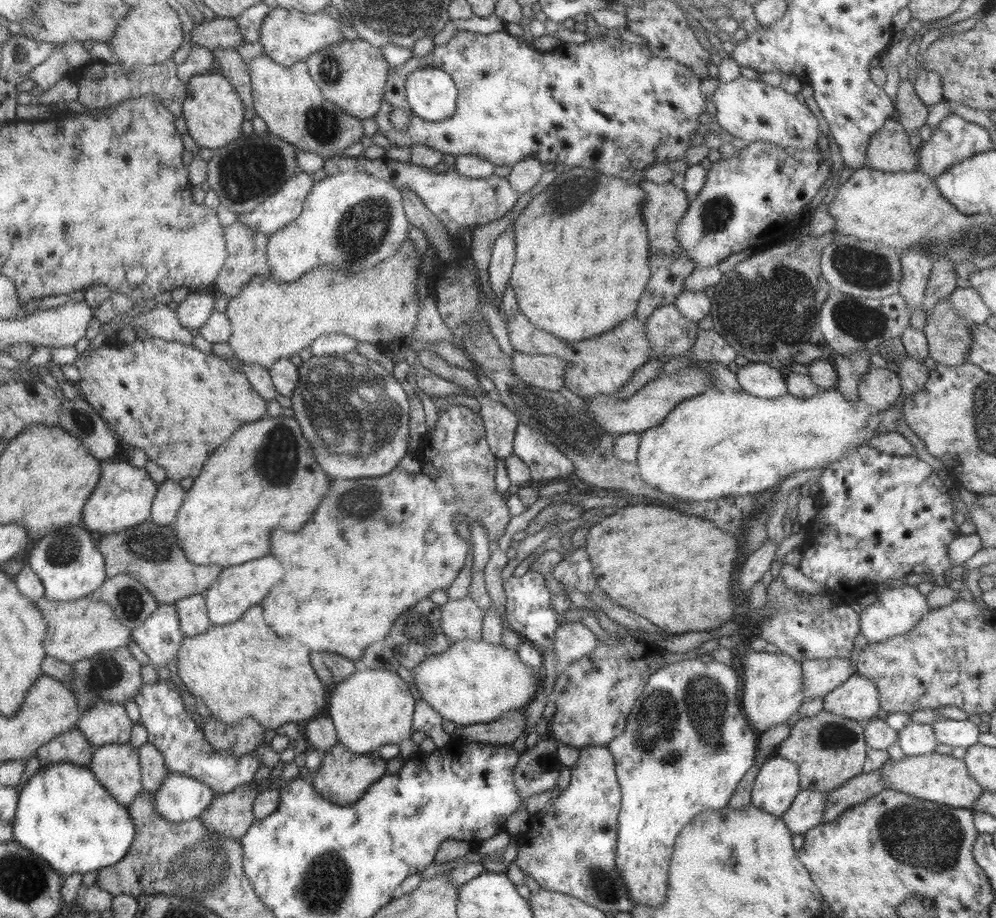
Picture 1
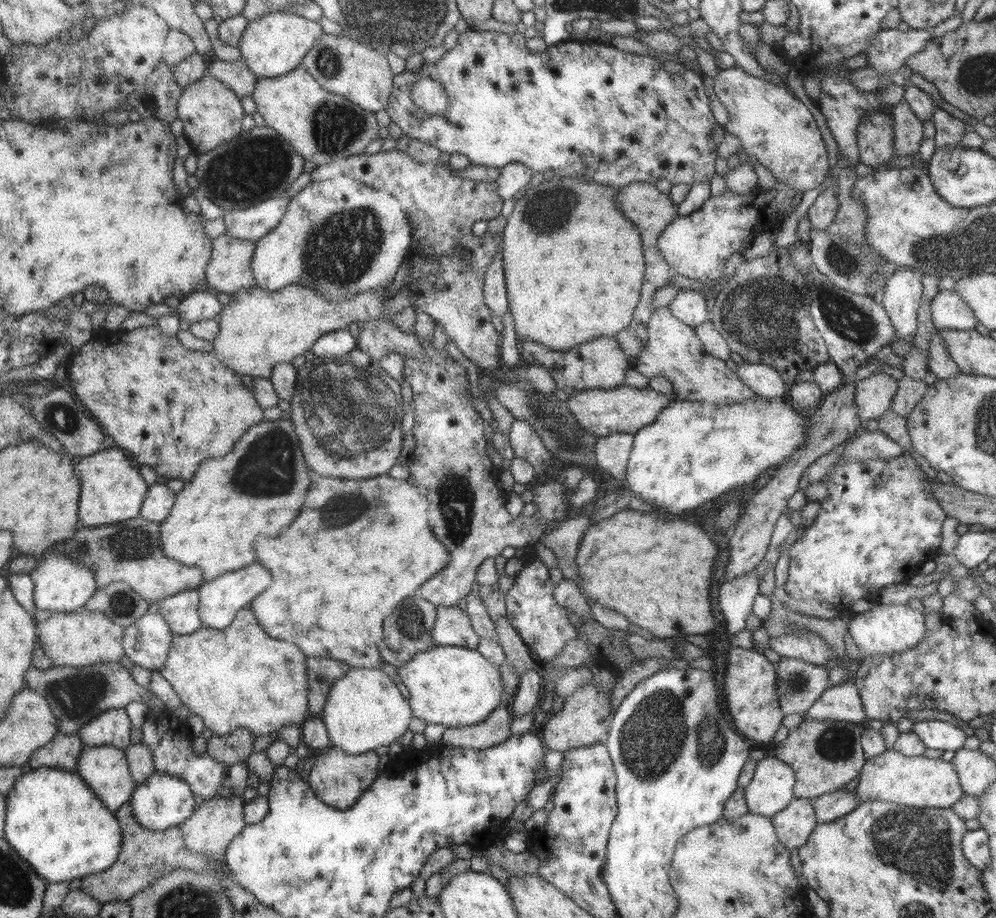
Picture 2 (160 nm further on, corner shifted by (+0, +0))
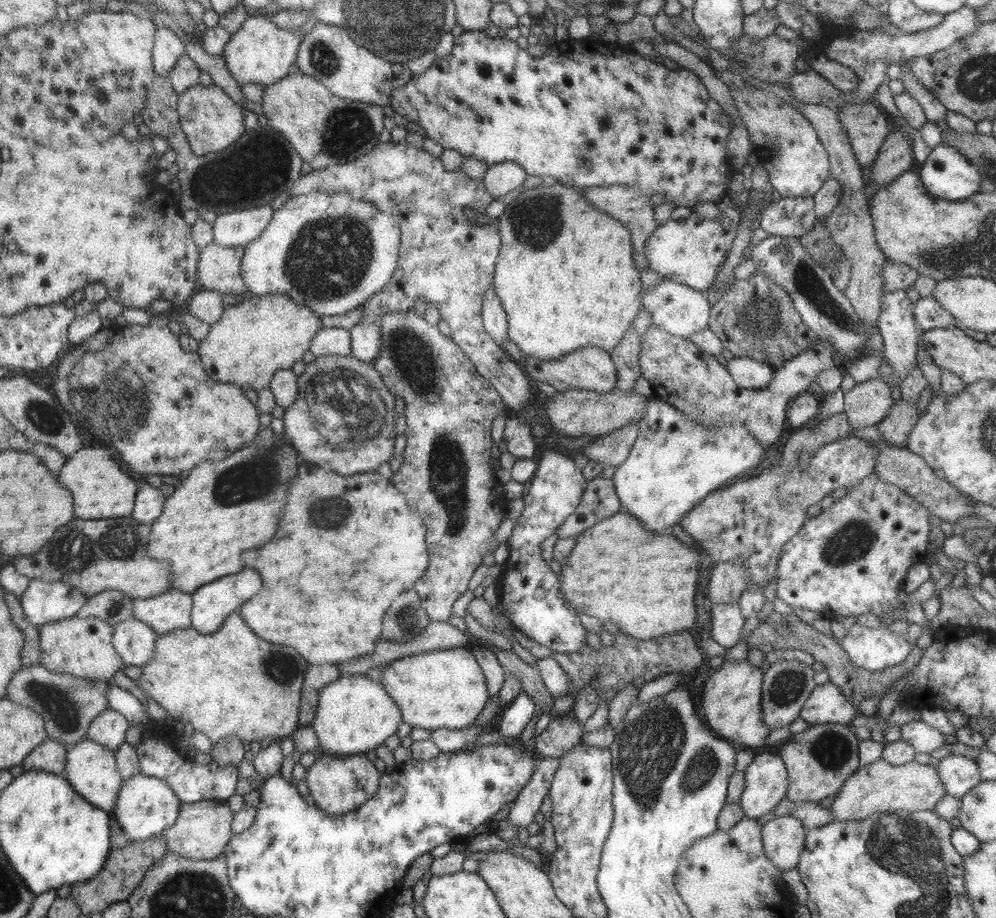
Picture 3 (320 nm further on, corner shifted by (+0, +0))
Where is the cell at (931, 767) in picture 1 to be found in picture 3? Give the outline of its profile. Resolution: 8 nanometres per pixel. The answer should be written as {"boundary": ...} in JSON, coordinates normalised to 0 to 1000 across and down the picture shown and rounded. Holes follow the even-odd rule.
{"boundary":[[[884,826],[869,834],[862,836],[855,845],[847,851],[837,874],[832,878],[832,882],[834,882],[834,891],[837,894],[862,894],[881,885],[936,883],[940,875],[944,874],[944,869],[948,867],[952,867],[952,864],[938,836],[921,831],[919,828],[906,834],[896,834]]]}

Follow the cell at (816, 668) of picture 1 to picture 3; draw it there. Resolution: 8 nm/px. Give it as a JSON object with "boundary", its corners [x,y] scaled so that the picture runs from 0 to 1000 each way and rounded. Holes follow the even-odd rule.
{"boundary":[[[799,719],[777,722],[769,730],[764,749],[764,777],[765,784],[773,796],[793,790],[801,782],[808,763],[811,763],[815,751],[820,746],[817,733],[815,727]]]}

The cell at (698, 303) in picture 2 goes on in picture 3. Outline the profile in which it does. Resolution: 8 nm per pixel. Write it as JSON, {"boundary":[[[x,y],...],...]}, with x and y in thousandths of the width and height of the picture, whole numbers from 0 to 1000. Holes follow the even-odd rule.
{"boundary":[[[667,304],[653,316],[647,317],[644,336],[653,339],[656,353],[663,355],[677,366],[692,368],[696,364],[707,359],[712,353],[714,334],[710,322],[711,318],[701,317],[691,310]]]}

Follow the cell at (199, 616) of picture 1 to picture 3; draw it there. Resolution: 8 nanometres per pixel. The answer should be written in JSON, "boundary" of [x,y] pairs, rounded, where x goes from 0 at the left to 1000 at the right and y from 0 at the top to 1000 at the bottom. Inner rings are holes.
{"boundary":[[[173,642],[153,651],[136,653],[133,669],[137,675],[154,684],[160,694],[191,683],[194,660],[195,650],[191,646]]]}

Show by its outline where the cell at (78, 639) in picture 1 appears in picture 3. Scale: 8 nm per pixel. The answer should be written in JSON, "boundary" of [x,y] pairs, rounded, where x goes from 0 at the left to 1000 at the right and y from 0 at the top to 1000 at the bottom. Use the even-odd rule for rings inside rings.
{"boundary":[[[72,673],[48,678],[39,683],[40,723],[52,732],[71,734],[90,741],[108,741],[122,728],[123,717],[116,711],[112,699],[115,684],[99,673]]]}

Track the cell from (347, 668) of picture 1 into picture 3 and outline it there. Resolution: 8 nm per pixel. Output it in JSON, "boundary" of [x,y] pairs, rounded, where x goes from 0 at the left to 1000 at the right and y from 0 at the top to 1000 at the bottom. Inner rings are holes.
{"boundary":[[[335,723],[309,725],[309,741],[304,741],[305,776],[300,776],[301,792],[312,789],[318,772],[321,751],[341,737],[342,733]]]}

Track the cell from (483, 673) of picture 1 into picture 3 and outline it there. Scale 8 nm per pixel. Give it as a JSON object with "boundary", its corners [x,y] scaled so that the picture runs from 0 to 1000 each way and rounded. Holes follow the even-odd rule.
{"boundary":[[[471,706],[424,711],[386,725],[383,744],[414,793],[464,795],[475,789],[492,761],[488,734],[480,723]]]}

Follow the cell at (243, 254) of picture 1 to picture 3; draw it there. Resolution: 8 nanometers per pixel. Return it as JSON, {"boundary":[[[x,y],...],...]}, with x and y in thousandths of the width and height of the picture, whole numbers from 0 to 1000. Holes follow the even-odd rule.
{"boundary":[[[216,264],[207,267],[200,277],[201,315],[224,320],[242,321],[248,316],[243,300],[246,268],[225,270]]]}

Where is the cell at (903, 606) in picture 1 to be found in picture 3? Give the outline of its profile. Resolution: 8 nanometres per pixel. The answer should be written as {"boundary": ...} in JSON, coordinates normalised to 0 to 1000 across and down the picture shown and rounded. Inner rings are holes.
{"boundary":[[[859,678],[843,692],[843,705],[851,711],[855,724],[873,732],[884,732],[906,723],[918,703],[914,703],[911,694],[898,692],[890,679],[873,684]]]}

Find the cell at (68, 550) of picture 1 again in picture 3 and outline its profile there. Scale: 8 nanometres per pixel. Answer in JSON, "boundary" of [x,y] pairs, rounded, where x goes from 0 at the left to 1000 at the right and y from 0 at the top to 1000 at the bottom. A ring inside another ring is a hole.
{"boundary":[[[30,631],[28,642],[19,649],[25,672],[34,682],[72,673],[82,664],[87,649],[64,633],[46,635]]]}

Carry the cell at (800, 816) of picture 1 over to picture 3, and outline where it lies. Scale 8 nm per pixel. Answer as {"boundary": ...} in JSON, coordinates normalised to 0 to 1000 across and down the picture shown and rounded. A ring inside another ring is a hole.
{"boundary":[[[790,887],[766,898],[764,914],[767,930],[783,950],[799,946],[811,904],[804,895]]]}

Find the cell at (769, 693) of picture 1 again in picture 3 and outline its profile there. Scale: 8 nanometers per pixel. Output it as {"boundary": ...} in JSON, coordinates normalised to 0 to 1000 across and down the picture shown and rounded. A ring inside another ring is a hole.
{"boundary":[[[749,718],[737,722],[728,721],[723,729],[719,729],[712,736],[707,749],[705,749],[703,778],[705,778],[710,792],[721,803],[739,810],[742,815],[769,813],[767,806],[772,801],[773,795],[767,789],[764,777],[766,734],[763,725],[753,724]]]}

